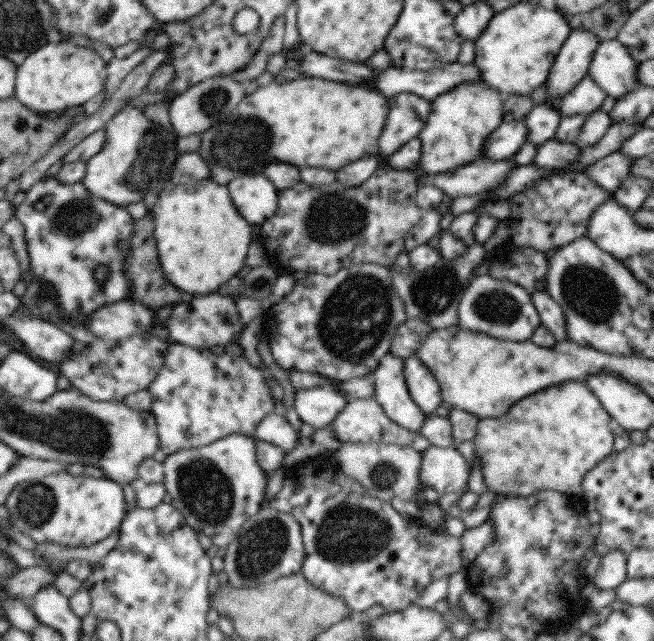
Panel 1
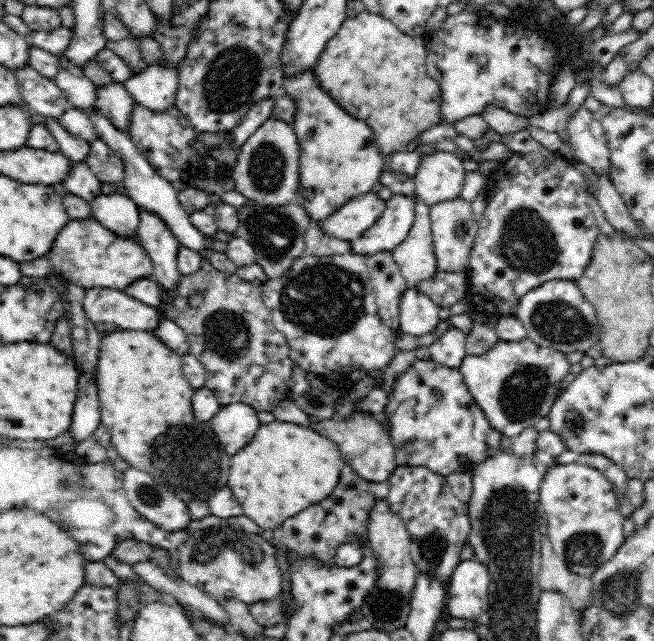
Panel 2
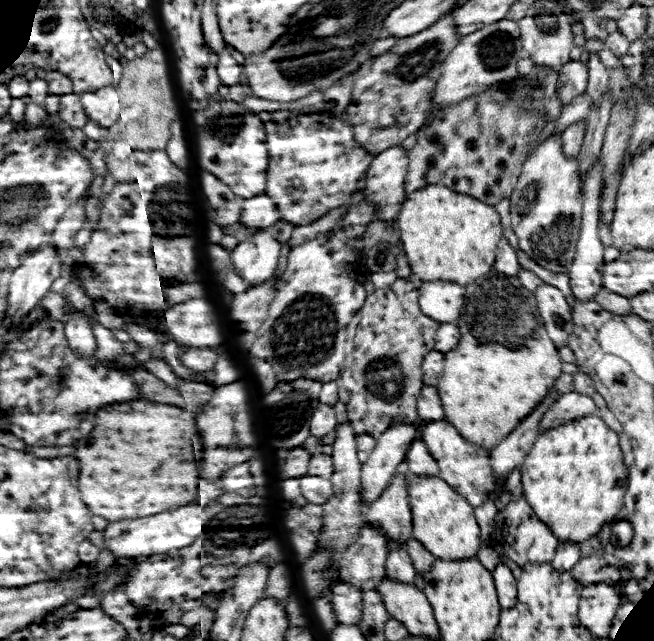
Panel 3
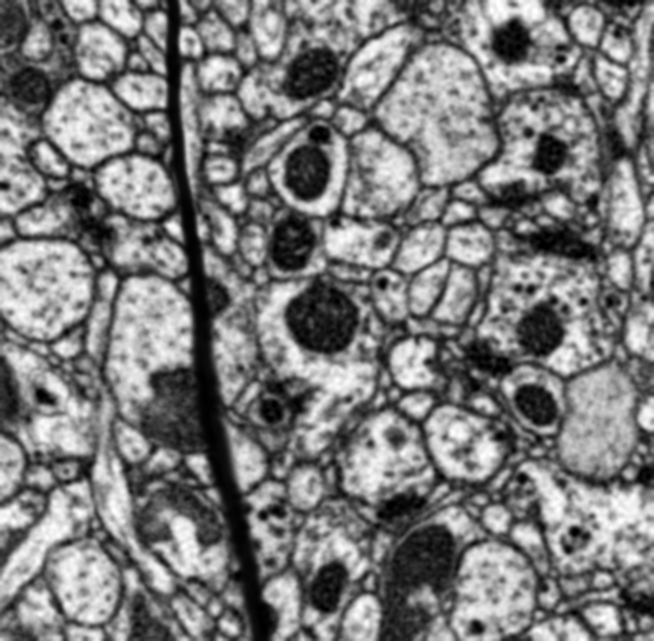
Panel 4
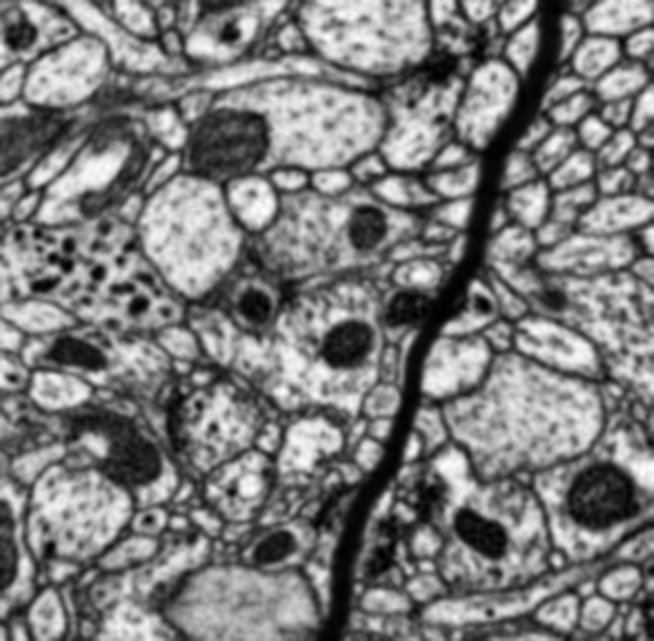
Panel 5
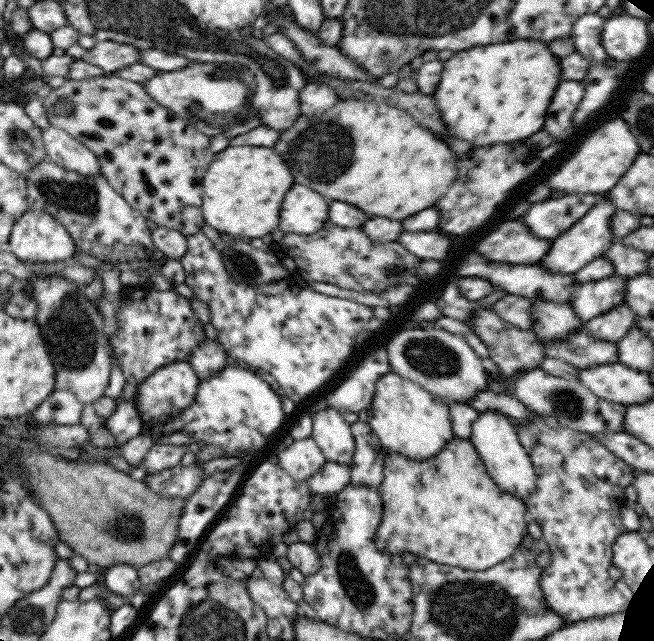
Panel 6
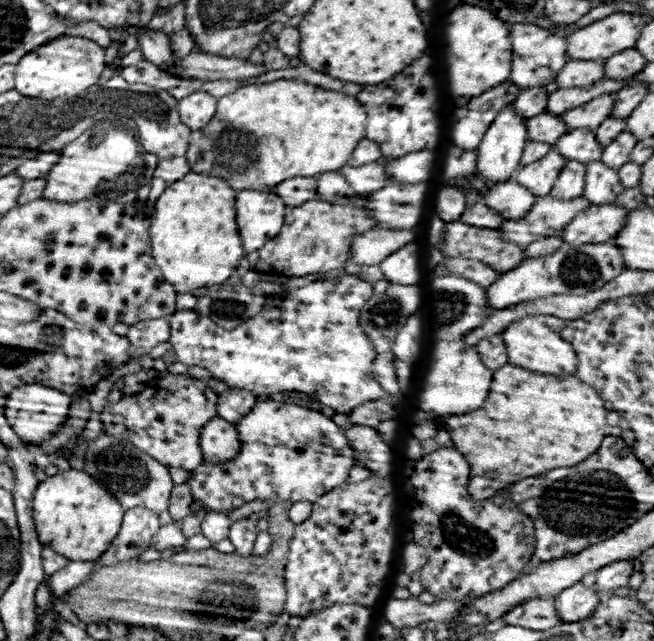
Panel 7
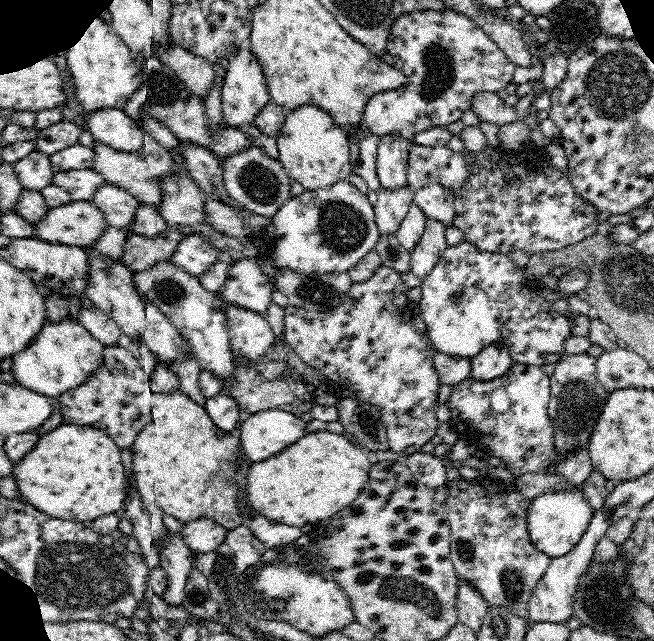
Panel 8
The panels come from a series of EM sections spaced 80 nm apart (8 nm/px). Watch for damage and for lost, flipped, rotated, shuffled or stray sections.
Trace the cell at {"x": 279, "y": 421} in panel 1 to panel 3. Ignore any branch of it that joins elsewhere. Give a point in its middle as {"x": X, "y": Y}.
{"x": 258, "y": 212}

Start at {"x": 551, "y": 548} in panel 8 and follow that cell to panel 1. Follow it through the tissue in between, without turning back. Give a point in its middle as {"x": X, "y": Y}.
{"x": 18, "y": 375}

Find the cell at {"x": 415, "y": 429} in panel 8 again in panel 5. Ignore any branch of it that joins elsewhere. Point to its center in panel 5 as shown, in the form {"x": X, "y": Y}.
{"x": 331, "y": 350}

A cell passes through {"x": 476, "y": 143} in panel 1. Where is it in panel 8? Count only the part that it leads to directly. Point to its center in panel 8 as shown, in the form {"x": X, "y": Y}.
{"x": 64, "y": 355}

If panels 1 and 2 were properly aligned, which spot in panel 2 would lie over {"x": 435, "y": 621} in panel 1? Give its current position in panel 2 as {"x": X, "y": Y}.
{"x": 585, "y": 132}

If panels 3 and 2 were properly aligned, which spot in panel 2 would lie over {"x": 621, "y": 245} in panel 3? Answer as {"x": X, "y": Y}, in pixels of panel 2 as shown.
{"x": 158, "y": 610}

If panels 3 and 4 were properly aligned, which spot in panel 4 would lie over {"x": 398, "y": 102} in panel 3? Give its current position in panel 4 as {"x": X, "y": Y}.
{"x": 328, "y": 539}

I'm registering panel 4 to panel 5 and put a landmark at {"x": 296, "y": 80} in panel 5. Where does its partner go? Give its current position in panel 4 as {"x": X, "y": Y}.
{"x": 108, "y": 346}

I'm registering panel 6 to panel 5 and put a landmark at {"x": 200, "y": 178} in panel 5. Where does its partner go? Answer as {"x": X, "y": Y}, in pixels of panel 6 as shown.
{"x": 280, "y": 166}

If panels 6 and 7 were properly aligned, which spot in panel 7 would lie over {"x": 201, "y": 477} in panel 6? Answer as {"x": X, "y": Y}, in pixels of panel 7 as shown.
{"x": 291, "y": 526}

